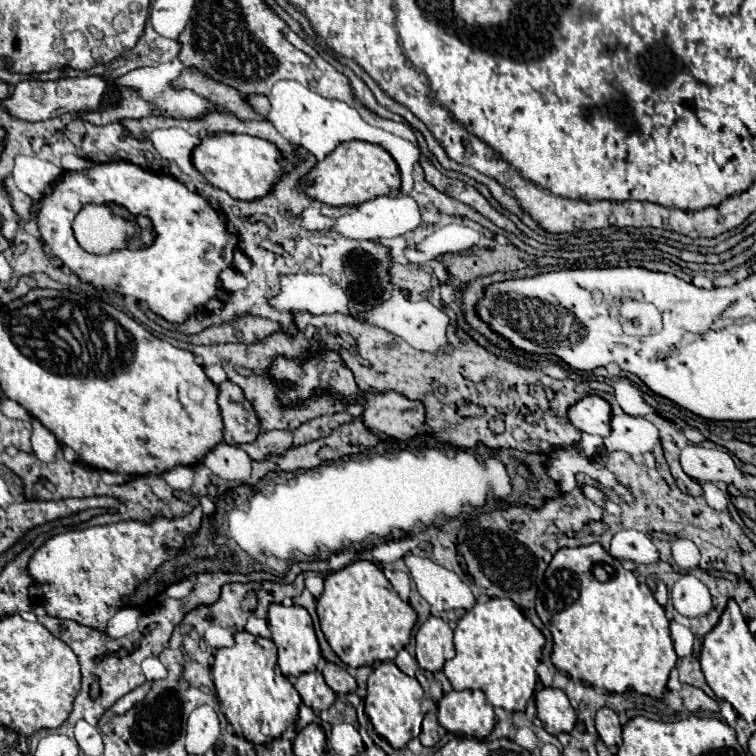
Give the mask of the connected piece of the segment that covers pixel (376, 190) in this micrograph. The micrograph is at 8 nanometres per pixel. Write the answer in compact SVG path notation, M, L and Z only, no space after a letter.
M344 142L330 156L316 164L316 168L306 176L308 186L304 192L330 206L358 206L378 196L388 196L400 190L400 168L392 154L378 144L370 142Z

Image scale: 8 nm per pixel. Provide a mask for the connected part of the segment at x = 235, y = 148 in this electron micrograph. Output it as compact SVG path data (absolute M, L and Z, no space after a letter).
M236 134L206 136L200 146L194 148L194 164L212 186L228 192L232 198L248 202L268 196L286 174L284 156L272 142Z

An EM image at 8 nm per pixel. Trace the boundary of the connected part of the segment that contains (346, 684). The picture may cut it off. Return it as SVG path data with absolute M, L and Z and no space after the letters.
M328 662L328 664L324 666L322 676L324 676L326 684L328 684L337 695L352 693L357 689L356 680L348 674L344 668L336 666L334 662Z

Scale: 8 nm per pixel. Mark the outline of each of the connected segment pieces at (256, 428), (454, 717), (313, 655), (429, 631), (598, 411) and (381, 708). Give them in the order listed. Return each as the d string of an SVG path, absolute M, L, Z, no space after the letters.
M226 380L218 384L218 404L224 420L224 442L226 444L246 444L254 442L260 434L260 418L256 416L252 404L246 400L244 390Z
M452 690L438 702L438 722L448 732L486 738L494 728L494 708L480 690Z
M270 604L266 620L272 630L272 640L278 648L278 666L280 666L282 674L296 678L304 672L314 670L320 660L320 646L318 646L318 638L316 638L314 624L312 624L308 610L302 606L296 606L296 604L290 608L286 608L282 604Z
M430 616L416 632L416 660L428 672L442 670L444 662L454 656L452 628L446 620Z
M584 396L568 408L570 422L588 434L608 436L610 432L610 404L600 396Z
M382 662L367 681L366 714L374 726L374 730L390 742L392 748L406 748L408 740L419 737L424 718L420 710L422 702L422 686L416 678L406 676L394 662Z

